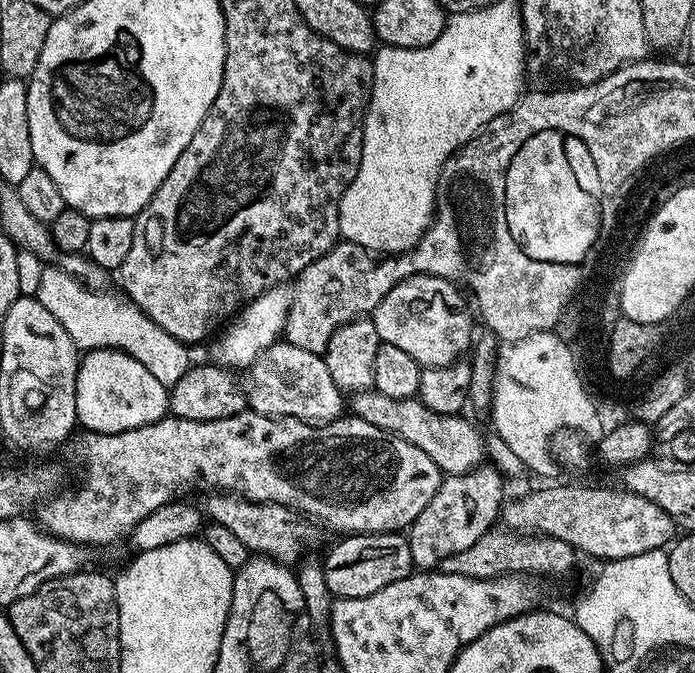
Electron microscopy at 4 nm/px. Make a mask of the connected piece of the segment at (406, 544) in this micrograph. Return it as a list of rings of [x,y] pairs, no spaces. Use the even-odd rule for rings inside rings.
[[[377,532],[375,534],[348,534],[328,552],[328,557],[322,560],[326,574],[326,586],[330,586],[333,597],[345,600],[346,598],[362,598],[390,586],[390,582],[398,582],[402,578],[412,575],[414,565],[410,554],[410,542],[407,535],[400,532]]]

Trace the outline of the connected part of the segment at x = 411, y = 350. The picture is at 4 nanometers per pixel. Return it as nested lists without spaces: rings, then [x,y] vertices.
[[[417,274],[394,286],[394,290],[390,290],[386,298],[382,298],[382,302],[376,307],[375,312],[371,313],[370,318],[381,341],[390,346],[398,346],[398,350],[406,350],[410,358],[419,362],[421,369],[447,368],[455,365],[463,357],[460,355],[472,344],[472,316],[464,305],[463,295],[465,296],[465,293],[451,280]]]

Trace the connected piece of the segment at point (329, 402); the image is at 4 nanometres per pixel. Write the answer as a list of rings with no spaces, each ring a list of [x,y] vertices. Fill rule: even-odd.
[[[287,342],[272,344],[253,364],[246,369],[248,384],[246,383],[246,404],[249,409],[263,416],[273,416],[275,420],[294,418],[305,420],[307,424],[329,424],[332,420],[341,419],[346,408],[346,400],[342,391],[330,375],[323,357],[311,354],[308,350],[301,350],[299,346]]]

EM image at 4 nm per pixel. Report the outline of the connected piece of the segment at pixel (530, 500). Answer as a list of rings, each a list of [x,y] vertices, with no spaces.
[[[553,483],[517,500],[509,499],[502,509],[502,524],[509,532],[549,536],[566,542],[577,553],[597,556],[607,562],[646,554],[673,543],[676,523],[650,498],[617,488],[583,488],[580,484]]]

